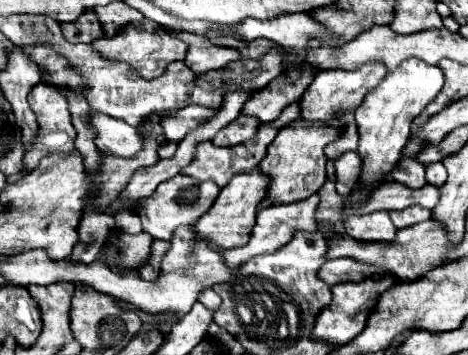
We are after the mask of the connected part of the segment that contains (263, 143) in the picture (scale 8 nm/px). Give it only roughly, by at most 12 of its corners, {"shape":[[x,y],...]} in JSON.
{"shape":[[299,100],[251,140],[219,148],[209,140],[183,170],[223,188],[259,166],[279,128],[299,116]]}

